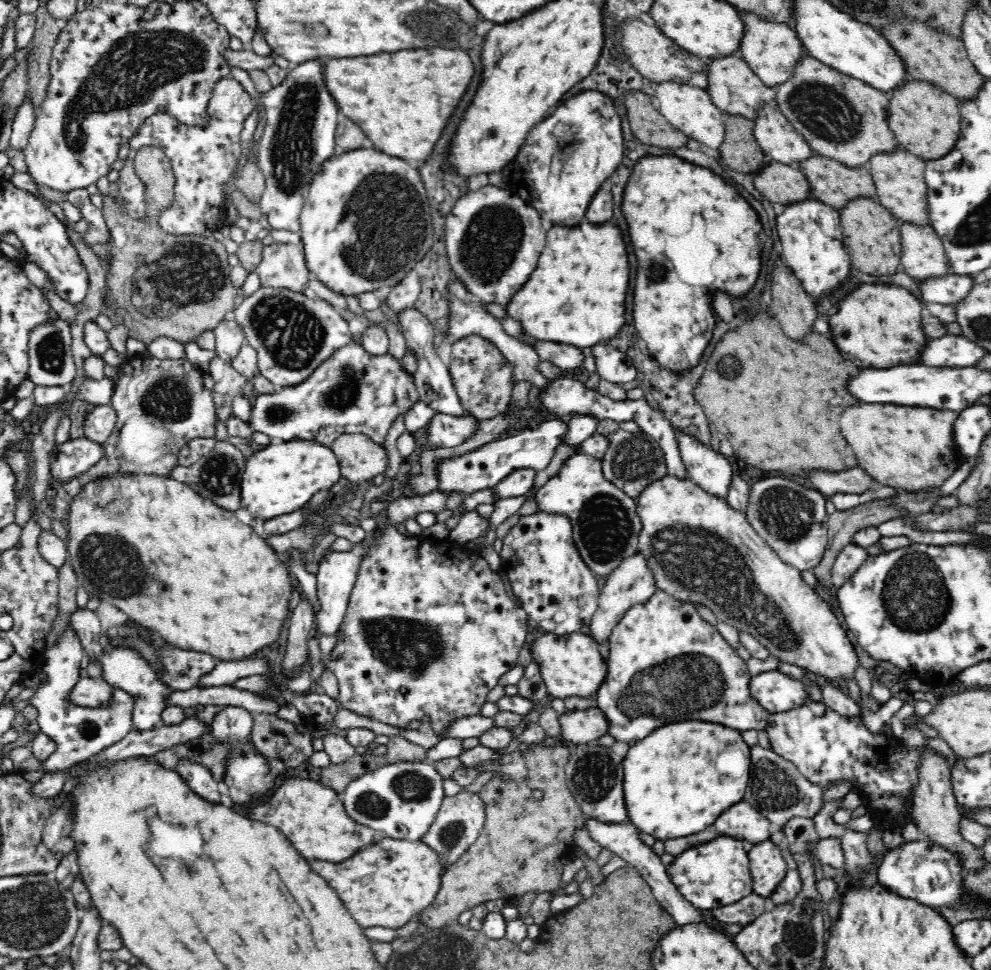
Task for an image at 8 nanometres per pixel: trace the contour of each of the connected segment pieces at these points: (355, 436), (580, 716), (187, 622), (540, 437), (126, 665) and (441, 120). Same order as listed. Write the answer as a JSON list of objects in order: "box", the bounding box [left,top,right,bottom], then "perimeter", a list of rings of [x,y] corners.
[{"box":[329,432,386,484],"perimeter":[[[344,432],[329,447],[336,455],[341,476],[352,484],[370,481],[386,470],[384,447],[367,433]]]},{"box":[559,706,606,747],"perimeter":[[[595,706],[586,709],[565,708],[565,712],[559,714],[559,724],[566,745],[572,747],[594,743],[606,734],[605,717]]]},{"box":[64,472,293,660],"perimeter":[[[112,472],[107,476],[86,481],[80,487],[80,492],[76,492],[69,501],[68,508],[65,509],[64,524],[68,530],[68,540],[65,542],[67,559],[78,579],[79,586],[82,586],[91,597],[118,607],[128,615],[130,621],[144,629],[148,628],[166,642],[171,642],[180,648],[201,650],[224,660],[250,656],[278,636],[286,612],[289,612],[288,602],[293,590],[290,573],[277,559],[275,552],[264,538],[257,535],[250,525],[236,520],[233,511],[218,506],[213,500],[202,496],[199,491],[194,491],[188,484],[174,480],[168,474],[160,476],[154,472]]]},{"box":[434,419,567,494],"perimeter":[[[558,419],[543,420],[537,425],[524,428],[520,433],[508,437],[500,437],[491,443],[482,445],[475,451],[458,456],[444,456],[434,460],[435,480],[438,490],[443,492],[459,491],[462,494],[472,494],[478,490],[486,490],[499,484],[506,476],[511,474],[512,468],[524,468],[540,471],[554,456],[554,448],[564,432],[567,424]]]},{"box":[104,649,171,731],"perimeter":[[[106,649],[104,658],[104,670],[106,674],[106,681],[114,688],[126,689],[130,693],[140,695],[136,708],[134,708],[132,730],[134,731],[151,731],[162,725],[161,713],[164,710],[163,700],[165,694],[171,690],[165,689],[161,681],[157,678],[156,673],[144,663],[144,659],[140,659],[134,651],[130,649]]]},{"box":[320,48,472,158],"perimeter":[[[406,48],[398,52],[380,52],[374,56],[354,58],[323,57],[320,61],[320,78],[324,90],[332,96],[337,110],[348,120],[356,122],[364,134],[374,142],[374,148],[396,158],[428,158],[434,142],[438,140],[450,112],[458,104],[460,94],[472,76],[472,61],[463,48]]]}]

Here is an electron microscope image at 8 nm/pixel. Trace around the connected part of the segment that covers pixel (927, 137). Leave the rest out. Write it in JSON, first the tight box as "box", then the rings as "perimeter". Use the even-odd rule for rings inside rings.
{"box":[885,78,961,160],"perimeter":[[[904,78],[900,80],[900,84],[896,84],[894,88],[890,88],[885,94],[888,96],[888,104],[885,106],[886,122],[898,144],[925,160],[928,160],[929,157],[944,156],[952,148],[960,134],[961,122],[959,99],[956,96],[946,92],[940,85],[920,78]]]}

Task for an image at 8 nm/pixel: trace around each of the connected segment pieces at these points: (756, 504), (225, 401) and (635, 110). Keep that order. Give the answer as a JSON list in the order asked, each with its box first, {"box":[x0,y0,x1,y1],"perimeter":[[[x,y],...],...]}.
[{"box":[747,478,830,571],"perimeter":[[[762,478],[751,486],[750,498],[747,519],[784,562],[800,571],[812,569],[822,560],[830,515],[826,512],[826,495],[818,488],[806,488],[796,478]]]},{"box":[209,355,253,421],"perimeter":[[[219,355],[212,356],[209,365],[209,374],[214,377],[215,385],[212,389],[215,402],[215,414],[222,421],[233,414],[233,398],[238,392],[253,391],[251,381],[240,374],[232,365],[228,364]]]},{"box":[622,90,688,149],"perimeter":[[[628,90],[626,96],[622,96],[622,103],[629,126],[641,142],[671,149],[677,149],[687,142],[688,136],[657,111],[650,95]]]}]

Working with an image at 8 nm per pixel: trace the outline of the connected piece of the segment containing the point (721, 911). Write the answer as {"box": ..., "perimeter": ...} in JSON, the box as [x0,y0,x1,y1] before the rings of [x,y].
{"box":[703,893,764,924],"perimeter":[[[752,893],[739,900],[736,904],[710,910],[703,910],[703,914],[710,914],[716,922],[721,924],[750,924],[757,916],[764,914],[764,899]]]}

